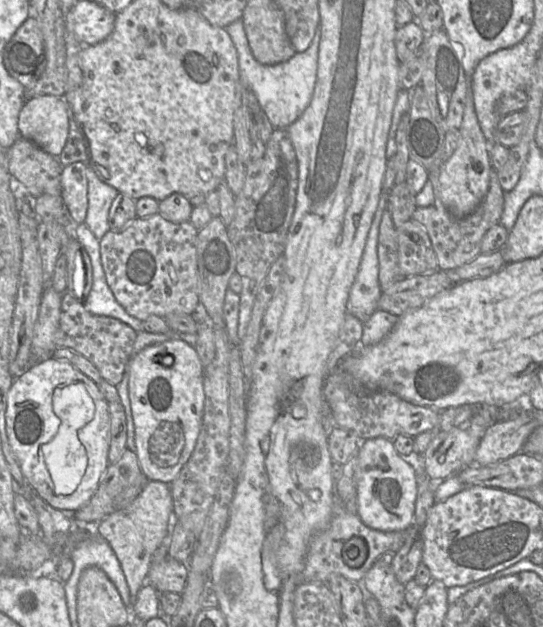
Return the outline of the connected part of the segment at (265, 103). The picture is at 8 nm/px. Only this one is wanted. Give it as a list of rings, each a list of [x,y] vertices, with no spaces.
[[[242,19],[237,20],[224,28],[229,34],[238,56],[239,74],[242,84],[253,92],[260,107],[267,115],[272,126],[277,129],[286,129],[303,114],[311,99],[315,88],[319,42],[321,38],[320,23],[309,48],[296,53],[291,59],[277,65],[262,65],[252,55]]]

